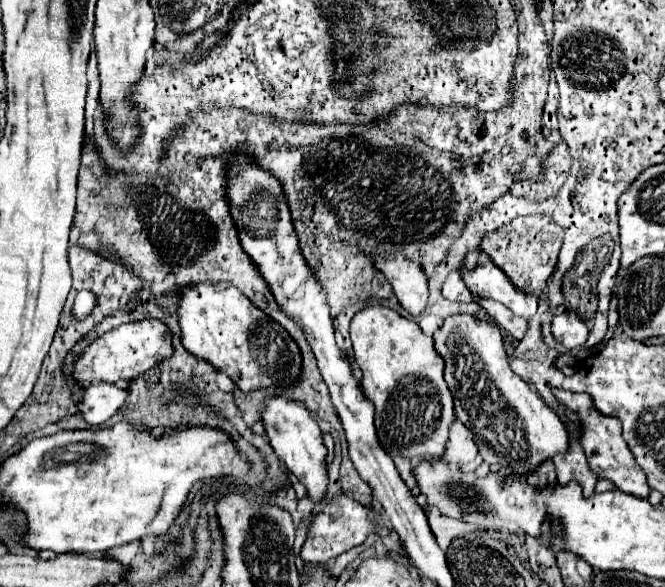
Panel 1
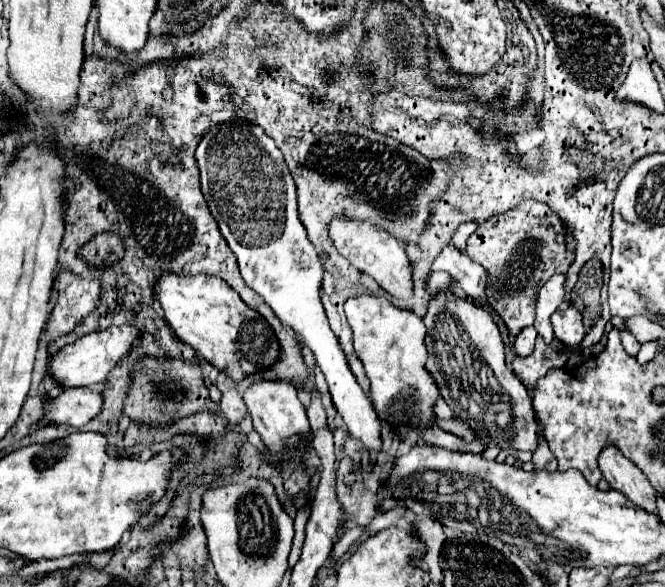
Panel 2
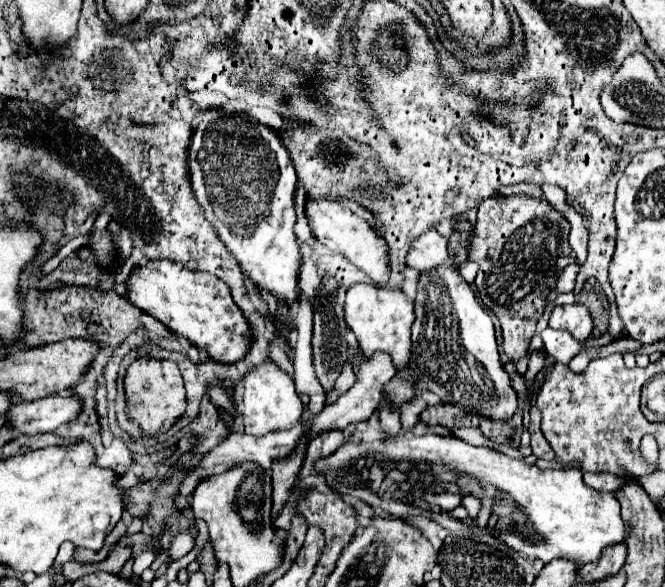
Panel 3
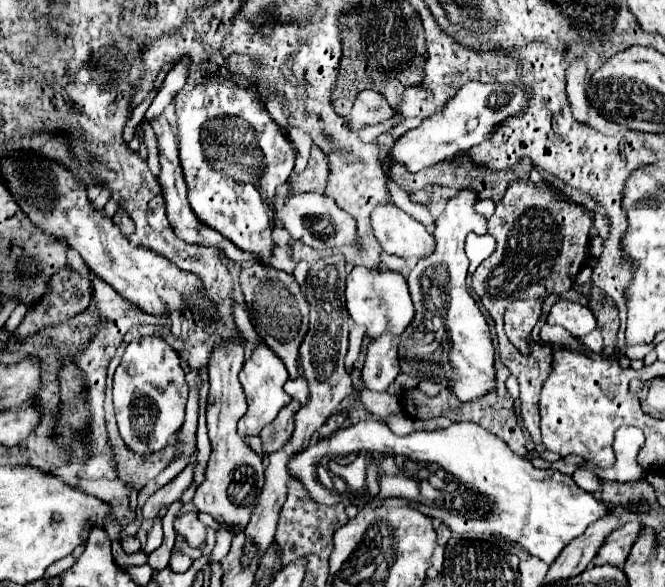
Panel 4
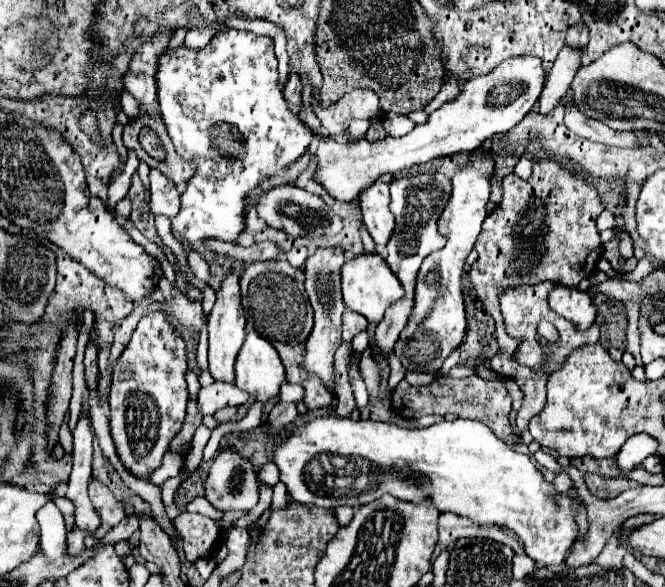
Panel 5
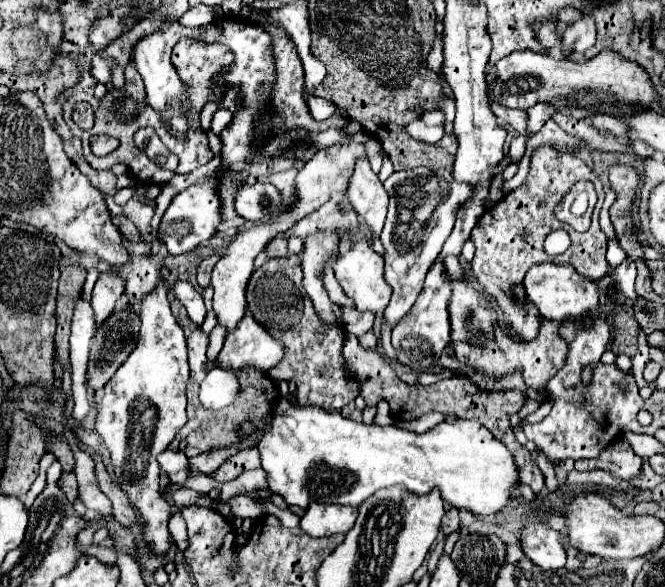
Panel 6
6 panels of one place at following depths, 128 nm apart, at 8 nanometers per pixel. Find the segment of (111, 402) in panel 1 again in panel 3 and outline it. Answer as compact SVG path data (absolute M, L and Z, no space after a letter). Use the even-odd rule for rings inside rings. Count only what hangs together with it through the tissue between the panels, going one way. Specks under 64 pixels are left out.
M48 396L26 404L14 404L12 412L8 412L8 422L14 422L18 432L34 436L78 420L80 408L82 400L76 396Z

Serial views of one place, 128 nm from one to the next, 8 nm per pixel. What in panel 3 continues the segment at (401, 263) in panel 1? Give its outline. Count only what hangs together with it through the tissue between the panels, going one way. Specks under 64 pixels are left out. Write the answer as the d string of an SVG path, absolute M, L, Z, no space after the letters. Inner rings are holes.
M332 200L308 202L306 204L306 218L308 218L308 224L320 244L330 248L332 252L346 256L356 268L364 270L376 284L380 284L380 286L388 284L390 272L392 272L390 270L390 248L388 248L386 240L376 230L372 230L372 226L364 218L342 208L340 204L332 202Z

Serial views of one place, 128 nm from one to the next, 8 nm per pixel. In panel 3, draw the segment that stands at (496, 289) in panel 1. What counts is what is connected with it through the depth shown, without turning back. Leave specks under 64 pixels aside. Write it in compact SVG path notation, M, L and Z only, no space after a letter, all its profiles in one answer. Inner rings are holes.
M430 230L412 242L406 262L410 268L416 268L420 272L432 272L434 268L452 258L454 256L448 250L446 238L440 236L436 230ZM464 262L462 266L458 266L458 272L460 272L460 276L472 286L474 284L474 278L476 278L476 272L478 272L478 264L476 262Z

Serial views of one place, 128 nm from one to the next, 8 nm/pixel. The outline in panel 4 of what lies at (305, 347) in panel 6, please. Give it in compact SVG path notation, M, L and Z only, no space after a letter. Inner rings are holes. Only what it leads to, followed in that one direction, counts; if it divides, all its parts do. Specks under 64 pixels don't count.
M252 264L248 268L242 268L240 284L244 290L244 298L246 298L254 328L258 330L262 340L286 364L290 378L296 378L298 376L298 366L296 366L298 348L308 330L308 306L304 306L300 286L296 284L294 276L290 276L282 270L274 270L270 266L262 266L262 264Z

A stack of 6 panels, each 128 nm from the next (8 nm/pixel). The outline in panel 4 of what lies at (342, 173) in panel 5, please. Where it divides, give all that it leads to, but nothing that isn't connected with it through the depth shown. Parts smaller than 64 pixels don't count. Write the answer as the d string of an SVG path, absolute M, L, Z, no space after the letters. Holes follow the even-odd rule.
M466 82L458 94L446 104L440 116L432 116L432 120L424 120L418 128L406 132L396 148L394 160L402 162L410 172L424 170L440 160L452 158L454 154L468 150L480 142L484 142L498 122L508 116L518 114L526 106L526 98L522 88L512 84L482 84L482 82Z

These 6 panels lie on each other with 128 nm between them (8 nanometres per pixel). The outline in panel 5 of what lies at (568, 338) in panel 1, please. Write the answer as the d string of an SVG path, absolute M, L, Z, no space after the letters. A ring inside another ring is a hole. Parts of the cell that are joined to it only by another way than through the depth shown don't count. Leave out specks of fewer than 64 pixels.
M558 286L548 294L550 310L570 320L578 330L588 330L596 322L596 306L586 292Z

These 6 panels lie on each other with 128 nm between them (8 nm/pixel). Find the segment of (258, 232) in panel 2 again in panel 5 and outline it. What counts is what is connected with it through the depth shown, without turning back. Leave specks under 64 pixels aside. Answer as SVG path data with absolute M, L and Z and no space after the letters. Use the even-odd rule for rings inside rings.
M220 30L206 50L192 52L178 48L176 52L164 52L160 68L156 72L160 116L174 142L176 152L190 162L196 162L196 172L188 180L188 188L182 194L180 214L172 218L172 232L178 240L200 244L206 238L220 238L226 242L238 242L246 230L246 204L254 190L262 190L262 182L272 178L278 170L298 160L310 146L318 142L318 136L294 114L282 96L276 72L278 60L274 54L274 42L270 36L256 36L242 30Z

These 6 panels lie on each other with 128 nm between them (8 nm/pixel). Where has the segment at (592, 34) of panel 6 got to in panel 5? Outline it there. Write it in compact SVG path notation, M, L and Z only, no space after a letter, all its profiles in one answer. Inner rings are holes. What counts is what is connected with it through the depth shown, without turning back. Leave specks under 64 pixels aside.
M568 46L558 54L558 58L554 62L554 68L550 70L548 82L546 82L544 90L542 90L540 102L538 102L538 110L542 114L550 112L560 102L560 98L566 94L566 90L568 90L574 74L580 68L580 62L582 62L582 54L574 52Z

